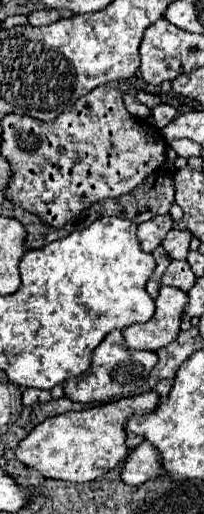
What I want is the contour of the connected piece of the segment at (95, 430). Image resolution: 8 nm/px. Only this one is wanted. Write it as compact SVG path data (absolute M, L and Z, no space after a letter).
M144 392L134 398L122 398L88 410L46 418L18 444L16 458L46 478L64 482L90 482L116 468L128 456L124 430L126 420L136 410L154 410L158 406L158 400L160 398L156 392Z

